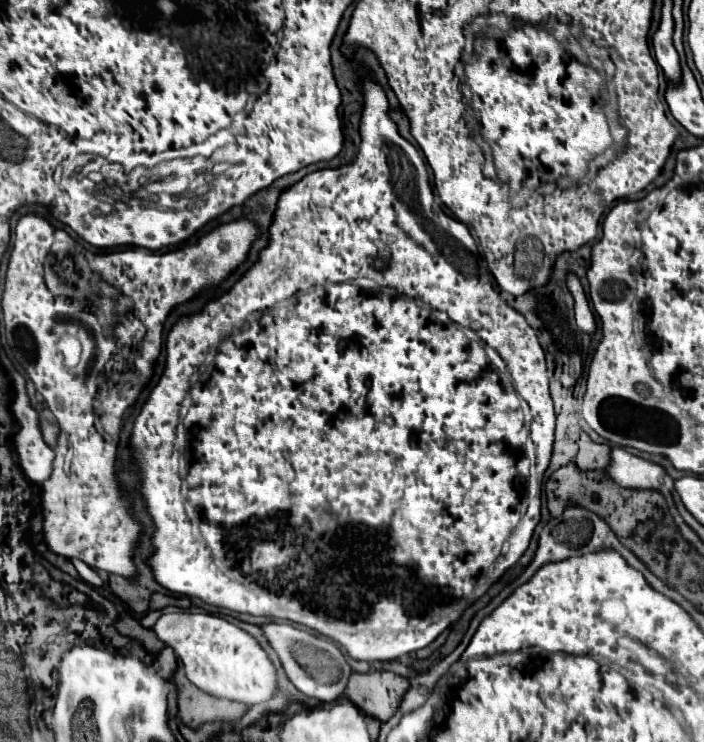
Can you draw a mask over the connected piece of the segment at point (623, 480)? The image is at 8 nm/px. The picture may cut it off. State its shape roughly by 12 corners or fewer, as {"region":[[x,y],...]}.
{"region":[[620,446],[606,472],[624,488],[674,492],[660,464]]}

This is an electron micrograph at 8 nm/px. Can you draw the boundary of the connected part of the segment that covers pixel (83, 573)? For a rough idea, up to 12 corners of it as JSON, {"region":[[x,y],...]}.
{"region":[[79,559],[71,561],[79,576],[95,587],[104,585],[102,579]]}

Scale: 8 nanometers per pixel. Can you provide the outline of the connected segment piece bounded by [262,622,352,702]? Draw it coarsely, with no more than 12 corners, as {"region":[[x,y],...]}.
{"region":[[262,626],[302,694],[334,702],[352,670],[330,640]]}

